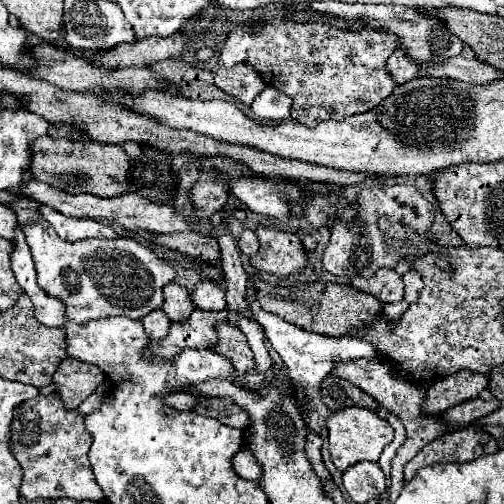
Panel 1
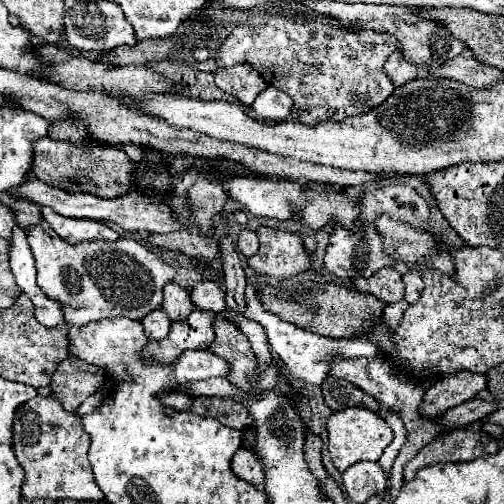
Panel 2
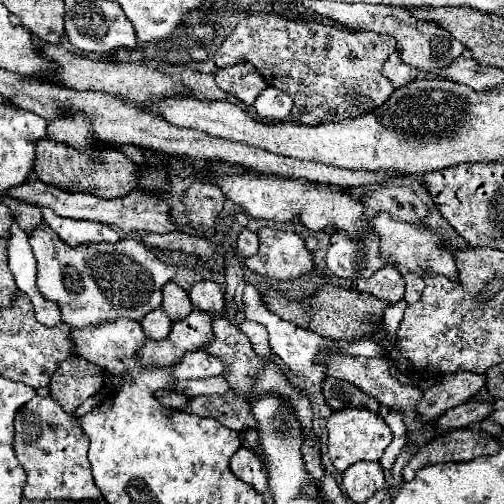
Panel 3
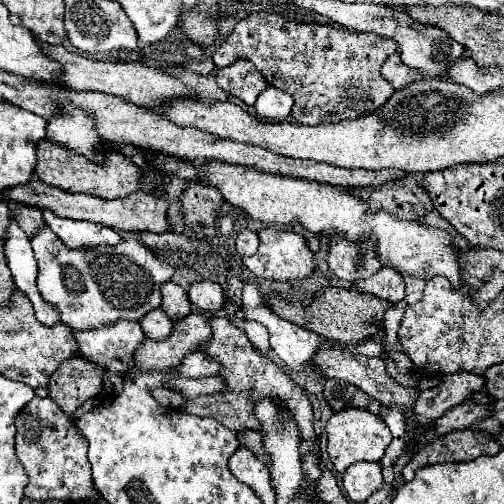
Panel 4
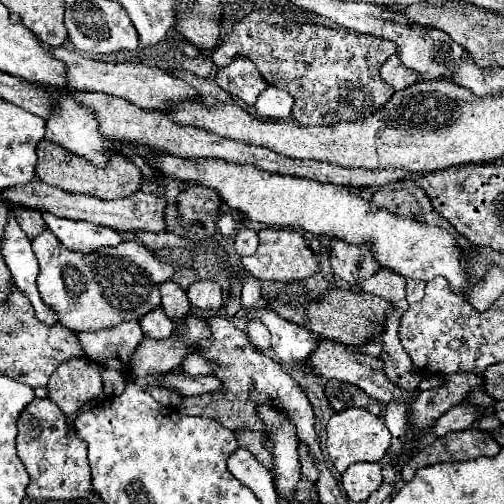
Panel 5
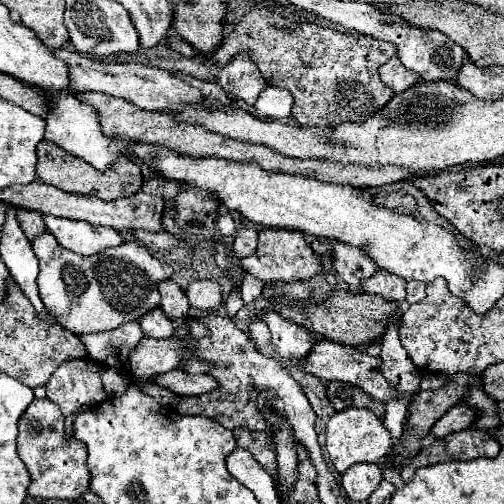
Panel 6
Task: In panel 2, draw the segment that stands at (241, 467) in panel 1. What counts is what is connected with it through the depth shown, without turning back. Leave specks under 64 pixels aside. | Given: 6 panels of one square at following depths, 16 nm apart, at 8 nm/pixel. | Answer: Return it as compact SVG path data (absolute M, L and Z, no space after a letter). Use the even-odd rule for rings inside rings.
M240 448L240 452L232 458L232 468L234 468L234 474L238 474L242 480L250 480L250 482L256 484L260 490L264 488L264 486L262 486L262 478L264 478L262 466L260 466L260 462L252 456L252 452L250 452L248 448Z

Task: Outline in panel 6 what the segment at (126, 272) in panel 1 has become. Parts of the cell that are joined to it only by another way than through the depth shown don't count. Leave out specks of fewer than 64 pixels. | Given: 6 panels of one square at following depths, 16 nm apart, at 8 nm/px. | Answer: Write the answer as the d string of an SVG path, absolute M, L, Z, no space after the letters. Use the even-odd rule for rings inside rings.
M52 232L32 240L36 258L40 260L38 290L46 308L56 316L58 324L74 334L112 330L120 322L140 320L146 312L160 306L158 284L172 276L172 266L156 260L136 240L104 248L98 254L82 256L60 246Z

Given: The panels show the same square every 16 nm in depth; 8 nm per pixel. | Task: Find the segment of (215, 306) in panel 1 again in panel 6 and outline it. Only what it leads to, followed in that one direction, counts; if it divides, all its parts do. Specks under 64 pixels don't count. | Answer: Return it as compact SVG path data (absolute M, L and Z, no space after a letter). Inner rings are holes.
M196 280L186 288L186 296L190 300L192 308L198 310L218 310L222 304L222 290L220 284L214 280Z

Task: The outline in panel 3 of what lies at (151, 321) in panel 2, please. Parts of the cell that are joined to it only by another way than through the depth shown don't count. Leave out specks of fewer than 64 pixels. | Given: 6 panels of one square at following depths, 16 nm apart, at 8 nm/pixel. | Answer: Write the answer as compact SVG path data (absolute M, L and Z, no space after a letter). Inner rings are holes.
M156 308L142 318L142 328L146 332L146 338L150 338L150 340L162 340L164 336L168 336L170 326L172 326L172 322L168 320L168 316L162 308Z

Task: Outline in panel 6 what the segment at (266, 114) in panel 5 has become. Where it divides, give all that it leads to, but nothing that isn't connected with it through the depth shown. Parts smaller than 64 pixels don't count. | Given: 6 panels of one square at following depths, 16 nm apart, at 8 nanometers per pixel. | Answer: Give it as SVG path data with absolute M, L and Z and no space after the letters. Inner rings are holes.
M268 86L264 92L260 92L254 108L256 108L256 116L258 118L266 118L266 120L282 120L290 116L292 110L292 96L288 90L276 88L276 86Z

